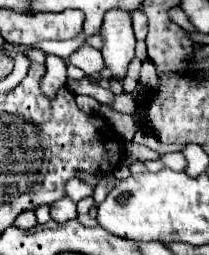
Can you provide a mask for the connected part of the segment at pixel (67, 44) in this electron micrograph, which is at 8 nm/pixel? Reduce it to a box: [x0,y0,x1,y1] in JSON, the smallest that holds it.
[35,32,87,60]

